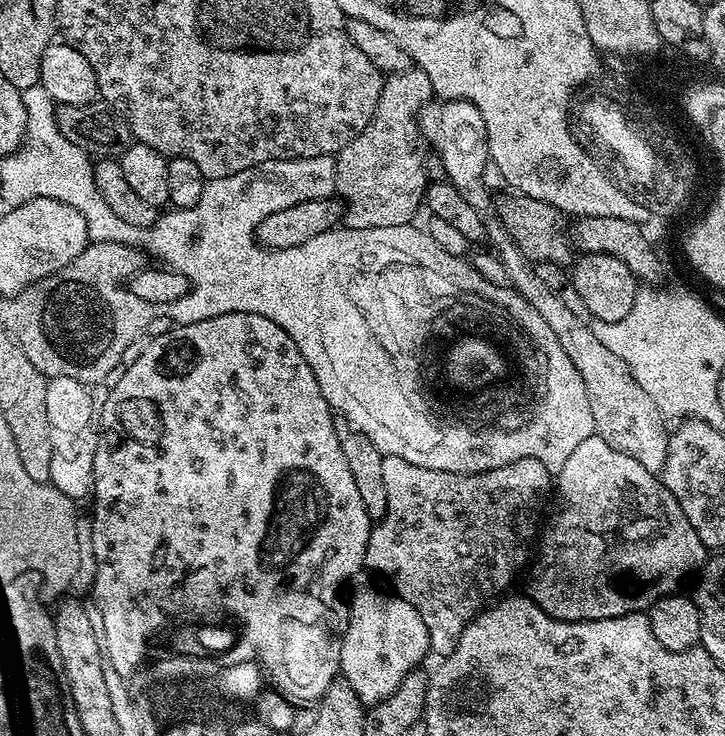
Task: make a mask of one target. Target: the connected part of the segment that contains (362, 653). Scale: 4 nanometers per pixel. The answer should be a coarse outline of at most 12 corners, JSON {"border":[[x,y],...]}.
{"border":[[350,581],[339,675],[390,698],[430,649],[422,614]]}

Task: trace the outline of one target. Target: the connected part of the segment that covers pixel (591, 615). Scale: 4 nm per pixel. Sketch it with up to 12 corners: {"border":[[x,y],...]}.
{"border":[[601,436],[554,480],[530,598],[647,613],[706,563],[663,479]]}

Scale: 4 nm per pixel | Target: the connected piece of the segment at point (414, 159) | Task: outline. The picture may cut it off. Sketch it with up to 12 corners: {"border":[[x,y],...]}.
{"border":[[415,66],[336,153],[343,227],[417,219],[430,183]]}

